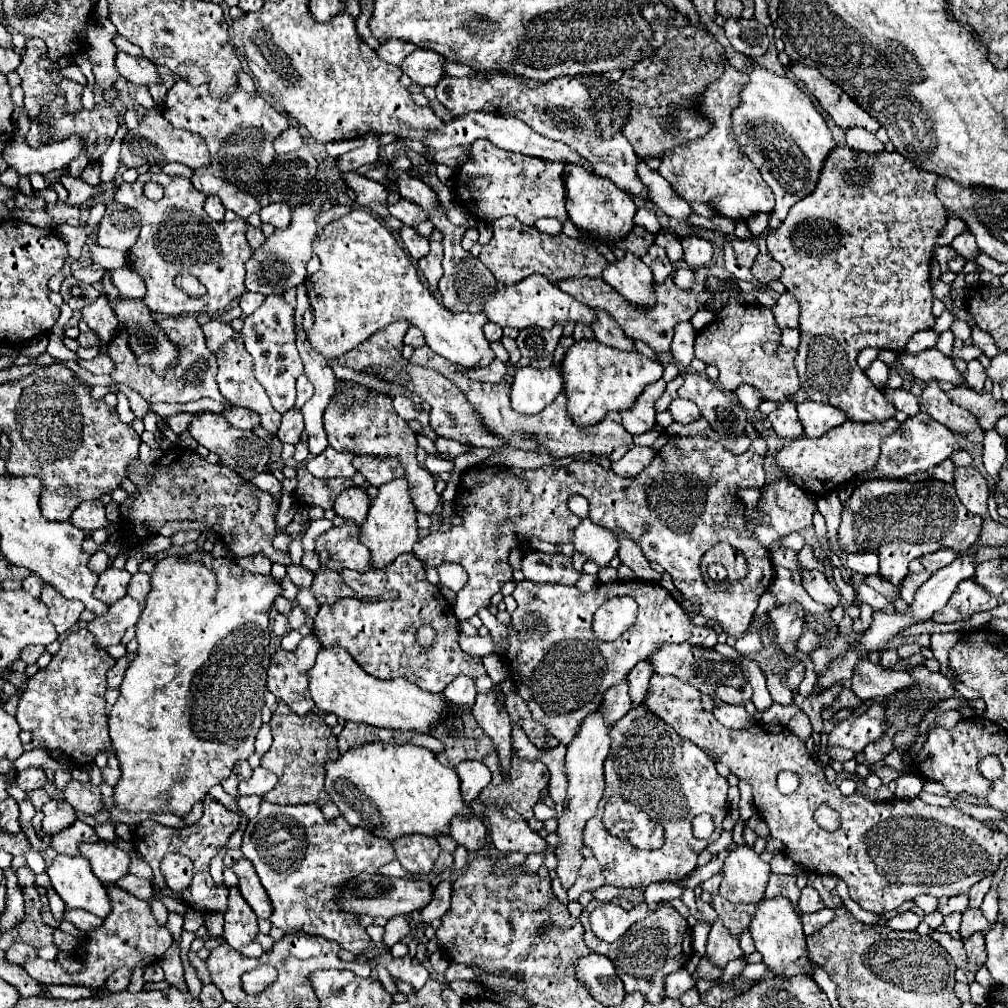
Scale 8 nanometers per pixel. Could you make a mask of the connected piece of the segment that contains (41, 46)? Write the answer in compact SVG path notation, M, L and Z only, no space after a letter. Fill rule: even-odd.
M28 38L22 62L16 72L22 78L20 86L24 88L24 106L30 118L36 118L40 114L40 108L48 102L52 94L50 90L54 88L60 88L64 92L72 112L82 106L82 86L78 82L62 78L60 74L50 72L50 68L58 68L58 64L46 56L44 40Z

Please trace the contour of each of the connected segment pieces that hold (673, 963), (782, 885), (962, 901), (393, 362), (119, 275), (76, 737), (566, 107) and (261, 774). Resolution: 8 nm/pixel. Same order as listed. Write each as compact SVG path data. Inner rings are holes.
M592 900L582 910L582 916L580 916L580 922L586 930L586 934L584 934L586 946L592 952L604 954L614 962L616 972L618 972L620 980L624 982L624 990L628 994L630 992L642 992L648 1002L662 1002L662 998L664 998L662 986L664 986L666 974L672 974L674 970L684 968L688 958L692 956L692 930L688 926L686 918L680 916L668 902L664 902L654 912L650 912L648 918L636 922L618 942L612 944L612 942L604 942L592 934L588 916L594 908L596 908L596 900Z
M770 874L770 882L768 882L768 888L766 888L766 896L768 896L768 898L785 896L792 902L794 910L796 910L798 914L802 914L798 908L800 889L796 885L796 876Z
M960 894L960 896L954 896L948 900L946 906L940 906L938 910L942 914L950 914L950 912L964 912L968 908L968 894Z
M406 320L394 322L394 324L374 332L366 342L362 342L362 346L356 346L354 350L342 354L342 358L336 358L336 362L340 366L348 366L356 372L376 372L386 382L390 378L390 382L400 384L406 390L418 394L424 402L430 404L430 426L436 430L438 436L452 438L452 440L458 440L458 442L468 442L472 446L500 448L502 440L496 438L494 434L490 434L482 426L480 416L476 414L476 410L468 404L468 400L462 396L462 392L454 384L450 384L442 374L438 374L434 370L428 370L428 368L414 366L414 364L410 364L402 358L402 346L404 346L402 338L404 338L408 328L410 328L410 324Z
M124 266L124 268L118 268L118 270L110 272L110 276L112 276L114 286L116 286L118 292L120 292L120 296L112 302L112 306L116 306L116 304L120 304L120 302L124 302L124 300L144 298L146 286L144 286L142 278L140 278L136 272L132 272L130 268L126 268L126 266Z
M78 628L72 634L68 634L62 640L62 648L58 654L52 656L52 662L38 670L30 682L26 692L22 694L18 702L18 714L16 720L22 730L32 732L32 746L34 748L48 748L48 750L60 750L68 756L72 756L74 762L88 764L94 760L96 752L100 748L110 748L110 738L108 738L108 722L104 714L104 704L106 704L106 672L116 664L116 660L94 642L94 636L86 628Z
M444 76L436 86L436 98L446 110L450 110L452 116L464 116L470 110L478 110L478 112L518 118L538 134L550 140L566 142L574 152L578 152L582 158L590 162L592 170L598 176L610 178L616 186L620 186L622 190L634 196L642 196L642 198L648 196L646 186L636 176L634 148L620 132L614 134L610 140L602 138L602 130L598 130L598 118L594 112L594 100L590 98L588 88L580 84L576 78L562 76L556 78L554 82L548 82L542 88L528 88L526 84L508 80L504 76L492 76L492 78Z
M258 766L258 768L252 772L250 780L240 782L238 794L240 794L240 796L252 796L252 794L264 796L266 792L270 792L270 790L276 786L276 782L278 782L278 778L276 778L274 772L264 770L262 766Z

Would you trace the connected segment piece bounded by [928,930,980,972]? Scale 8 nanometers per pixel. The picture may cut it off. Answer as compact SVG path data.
M930 930L928 934L930 934L930 938L934 938L936 942L940 942L940 944L948 950L948 954L954 958L954 962L956 962L958 968L966 968L966 970L972 970L972 972L976 972L976 970L980 968L980 966L970 964L970 962L966 960L966 952L964 952L962 940L956 940L956 938L952 938L948 932L940 932L940 930Z

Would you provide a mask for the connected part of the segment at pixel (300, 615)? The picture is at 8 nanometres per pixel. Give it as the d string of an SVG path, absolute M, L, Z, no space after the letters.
M298 600L292 602L292 612L288 614L288 622L290 622L290 628L292 628L292 630L296 630L296 628L300 628L300 626L304 624L304 612L302 612L302 608L298 606Z

